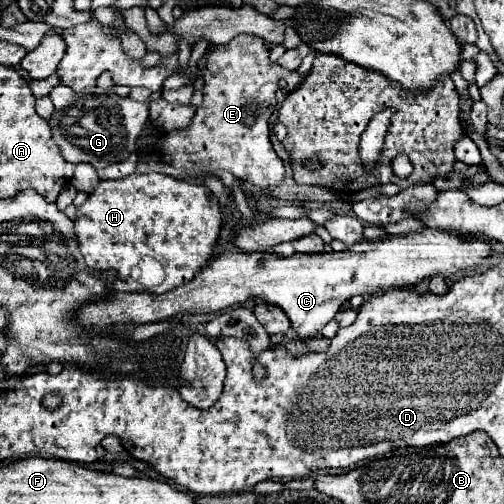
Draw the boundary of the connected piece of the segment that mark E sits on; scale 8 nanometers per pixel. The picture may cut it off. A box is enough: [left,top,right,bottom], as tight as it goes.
[157,35,287,187]

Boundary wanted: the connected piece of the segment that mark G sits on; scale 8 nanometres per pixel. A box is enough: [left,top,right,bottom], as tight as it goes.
[49,83,149,169]

